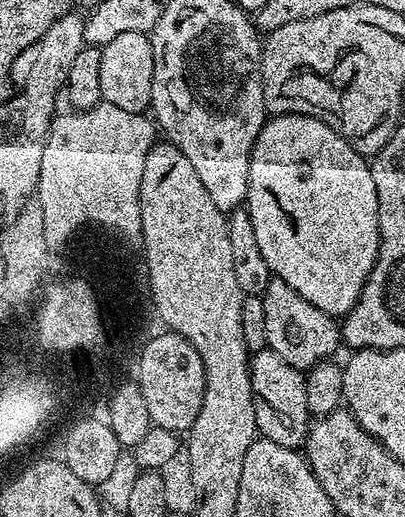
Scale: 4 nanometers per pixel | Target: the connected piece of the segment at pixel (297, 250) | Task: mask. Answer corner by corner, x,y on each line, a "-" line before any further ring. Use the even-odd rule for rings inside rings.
288,112
286,114
275,114
268,119
267,123
263,125
261,134
257,134
257,142
253,146
251,151
251,161
249,162
249,186
247,187
247,199
245,201
245,207
249,218
253,222
253,231
257,237
257,247
260,248
262,256
265,258
265,262
269,266
272,277
289,282
289,286
293,286
293,290
297,290
297,294
301,294
301,298
305,298
305,302
313,302
313,306
317,306
317,310
325,310
325,314
336,318
342,318
346,316
352,306
357,302
357,298
361,294
361,290
365,286
365,282
369,278
369,274
373,270
375,265
375,259
379,253
379,207
377,206
377,186
373,186
373,174
371,173
371,165
364,158
364,156
357,150
353,150
353,146
349,146
349,142
341,134
334,132
332,128
327,124
327,121
319,119
318,115
311,114
311,116
303,116
307,114
300,114
299,112

